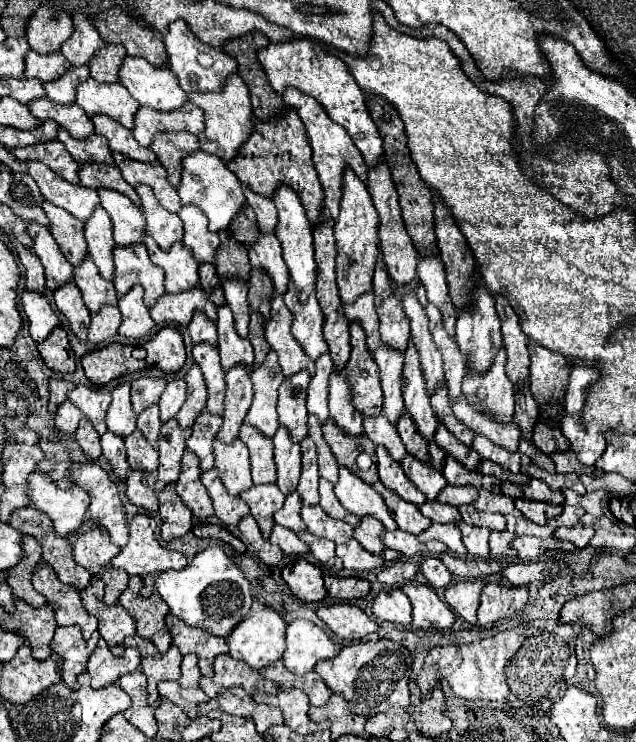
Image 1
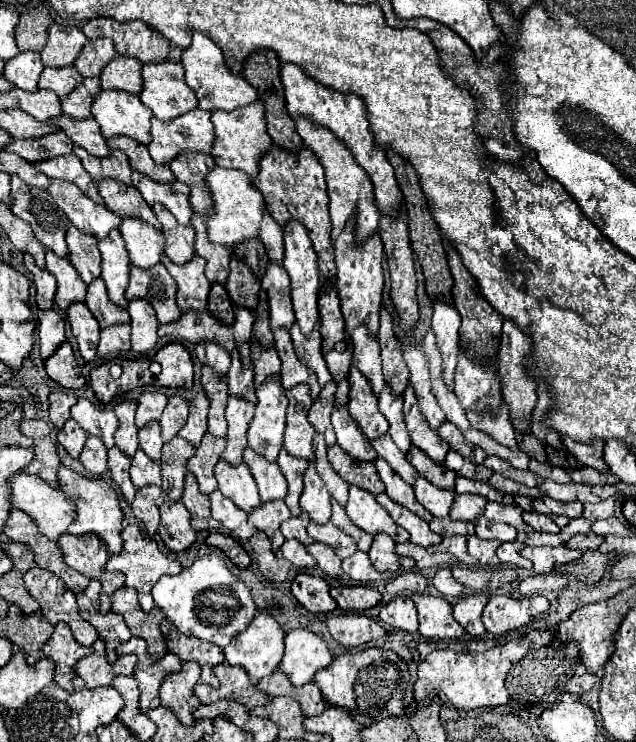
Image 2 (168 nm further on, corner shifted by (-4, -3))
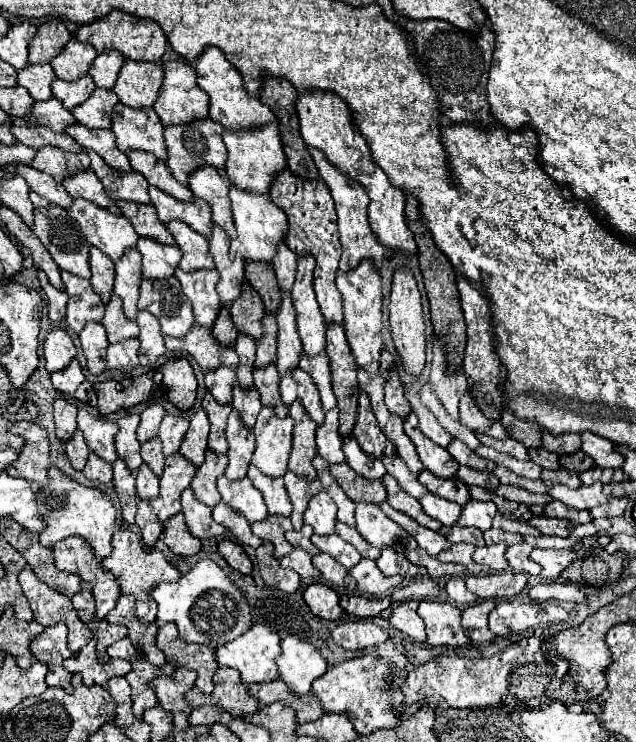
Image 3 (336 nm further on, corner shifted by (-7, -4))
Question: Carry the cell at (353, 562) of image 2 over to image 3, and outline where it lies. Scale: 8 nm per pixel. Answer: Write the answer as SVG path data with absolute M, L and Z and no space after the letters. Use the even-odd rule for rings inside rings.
M361 559L353 569L349 569L349 575L355 577L357 591L365 597L379 597L385 591L399 587L403 581L399 575L385 577L371 559Z

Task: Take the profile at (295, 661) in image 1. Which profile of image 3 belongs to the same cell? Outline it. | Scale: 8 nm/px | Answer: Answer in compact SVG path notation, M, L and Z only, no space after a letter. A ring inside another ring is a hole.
M297 635L283 639L281 649L283 653L277 659L279 677L291 687L293 693L307 695L311 691L311 683L327 671L327 661L321 657L319 649Z

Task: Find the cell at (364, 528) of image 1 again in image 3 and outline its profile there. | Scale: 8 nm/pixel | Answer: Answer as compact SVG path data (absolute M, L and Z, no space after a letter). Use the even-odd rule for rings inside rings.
M383 547L381 557L375 563L383 575L401 575L401 577L409 573L409 565L411 565L403 553L397 553L391 547Z

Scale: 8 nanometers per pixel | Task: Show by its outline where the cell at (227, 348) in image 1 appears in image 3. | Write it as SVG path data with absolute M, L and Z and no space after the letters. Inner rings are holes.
M233 383L233 401L231 401L233 409L239 411L245 427L253 427L255 419L261 411L261 395L251 387L251 389L243 389L239 383Z

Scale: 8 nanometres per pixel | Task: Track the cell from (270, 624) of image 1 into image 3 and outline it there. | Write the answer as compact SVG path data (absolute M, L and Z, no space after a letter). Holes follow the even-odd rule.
M253 625L247 633L243 633L241 637L237 637L235 641L229 641L225 645L221 645L217 651L217 663L223 667L233 667L241 673L243 683L251 685L251 683L265 683L271 679L279 677L279 669L275 665L277 657L281 655L281 639L279 635L267 627L267 625Z

